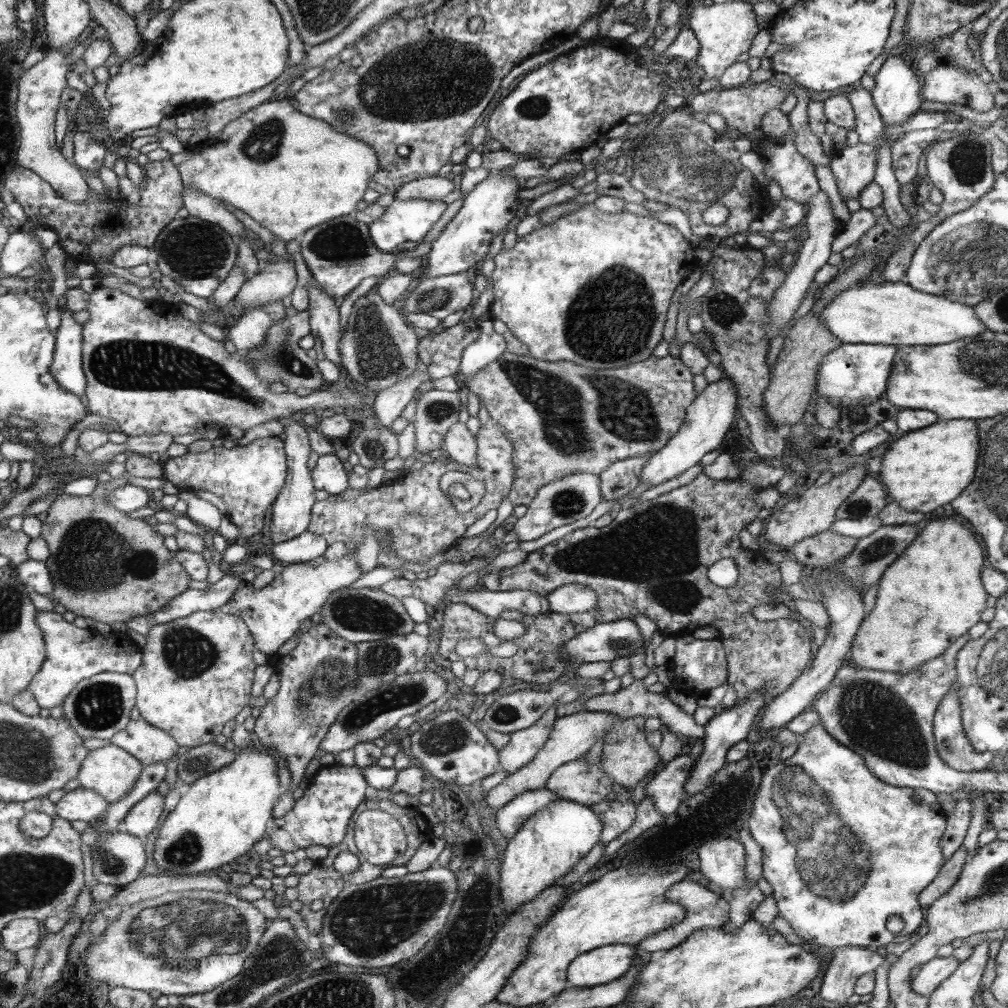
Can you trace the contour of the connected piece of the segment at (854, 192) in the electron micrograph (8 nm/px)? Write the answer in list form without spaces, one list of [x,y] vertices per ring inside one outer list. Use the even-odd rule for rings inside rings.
[[[857,143],[839,149],[830,161],[837,187],[844,198],[857,198],[876,174],[876,146]]]

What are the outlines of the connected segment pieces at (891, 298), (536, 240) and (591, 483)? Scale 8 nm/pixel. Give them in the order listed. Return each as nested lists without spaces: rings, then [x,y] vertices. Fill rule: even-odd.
[[[904,280],[854,285],[838,293],[821,315],[829,330],[846,344],[941,345],[964,337],[982,338],[988,332],[972,306],[920,291]]]
[[[586,203],[518,237],[512,248],[501,248],[493,258],[494,299],[488,311],[493,321],[504,322],[512,334],[528,346],[534,358],[578,362],[580,366],[600,370],[642,362],[658,354],[658,346],[666,342],[664,328],[674,290],[688,273],[700,266],[694,257],[695,248],[694,242],[688,242],[670,224],[627,210],[606,213],[594,203]]]
[[[579,473],[552,482],[541,490],[538,490],[537,497],[527,507],[523,518],[514,523],[513,537],[520,541],[532,542],[542,538],[546,532],[552,532],[560,526],[572,524],[580,518],[592,514],[596,506],[604,501],[604,494],[601,491],[600,476],[587,473]]]

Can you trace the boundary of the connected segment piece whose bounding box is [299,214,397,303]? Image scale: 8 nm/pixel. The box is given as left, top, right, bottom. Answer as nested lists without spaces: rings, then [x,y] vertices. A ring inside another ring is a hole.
[[[352,214],[332,218],[328,222],[318,224],[310,228],[300,239],[301,253],[306,261],[306,265],[312,272],[313,277],[318,285],[324,288],[324,292],[328,293],[338,303],[342,301],[345,296],[348,296],[356,286],[370,276],[383,276],[387,272],[392,272],[395,268],[396,255],[384,253],[380,251],[374,241],[372,241],[369,234],[369,226],[358,222]]]

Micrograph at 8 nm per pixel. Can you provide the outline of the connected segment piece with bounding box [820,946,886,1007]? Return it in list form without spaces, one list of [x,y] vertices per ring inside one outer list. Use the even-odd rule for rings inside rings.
[[[856,946],[834,950],[822,978],[820,996],[828,1002],[849,1006],[848,998],[855,994],[855,981],[864,974],[874,974],[885,960],[876,951]]]

